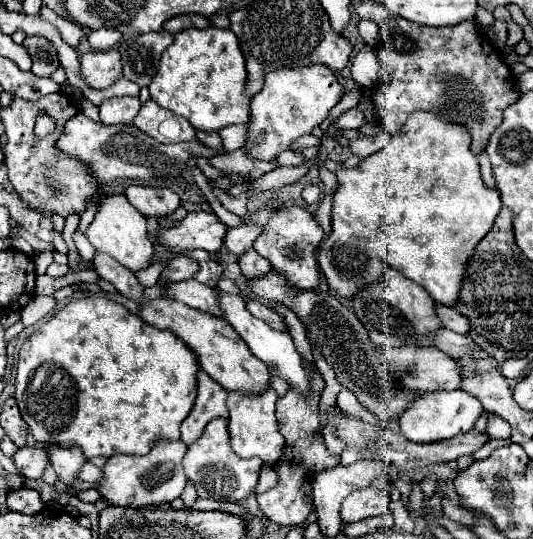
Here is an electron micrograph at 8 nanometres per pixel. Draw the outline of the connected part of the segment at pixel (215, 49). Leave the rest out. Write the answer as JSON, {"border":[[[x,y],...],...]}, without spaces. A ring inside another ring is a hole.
{"border":[[[218,27],[184,29],[174,35],[174,43],[164,51],[158,73],[150,83],[150,95],[160,107],[164,107],[180,117],[186,117],[194,129],[210,133],[210,131],[220,131],[228,125],[246,123],[248,105],[252,101],[252,97],[244,95],[246,79],[248,79],[246,59],[240,51],[238,37],[230,29],[218,29]]]}

